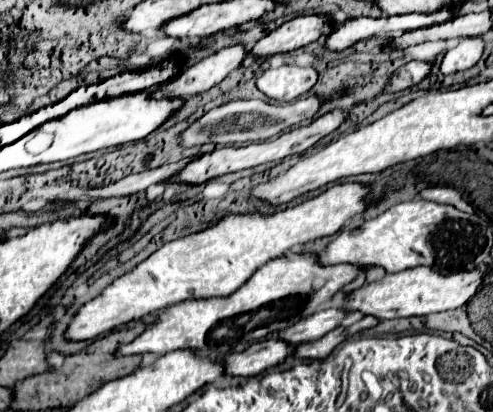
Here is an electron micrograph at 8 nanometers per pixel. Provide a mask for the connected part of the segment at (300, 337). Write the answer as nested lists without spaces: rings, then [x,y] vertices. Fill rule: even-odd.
[[[329,307],[325,311],[319,311],[311,317],[301,319],[299,323],[291,325],[289,329],[285,329],[279,337],[285,339],[287,343],[299,345],[299,343],[307,343],[307,341],[317,341],[321,339],[325,333],[333,331],[337,325],[341,325],[341,321],[347,317],[349,313],[341,307]]]

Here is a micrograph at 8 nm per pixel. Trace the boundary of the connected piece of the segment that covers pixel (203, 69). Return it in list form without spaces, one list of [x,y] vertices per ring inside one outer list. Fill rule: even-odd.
[[[241,45],[221,49],[207,59],[199,61],[197,65],[185,69],[177,77],[165,81],[163,85],[149,87],[153,97],[193,97],[199,93],[209,91],[211,87],[219,85],[233,69],[237,69],[247,55],[247,49]]]

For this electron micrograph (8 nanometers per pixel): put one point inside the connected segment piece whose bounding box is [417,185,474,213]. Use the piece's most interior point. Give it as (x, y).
(440, 194)

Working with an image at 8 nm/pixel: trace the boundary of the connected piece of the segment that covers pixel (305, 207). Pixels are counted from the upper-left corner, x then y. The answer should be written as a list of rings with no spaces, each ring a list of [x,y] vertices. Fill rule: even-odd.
[[[333,183],[323,193],[315,195],[307,201],[301,201],[297,205],[273,211],[273,213],[261,213],[261,211],[229,213],[229,215],[221,217],[219,221],[211,223],[209,227],[205,227],[203,231],[197,231],[197,233],[185,235],[177,241],[165,243],[151,257],[147,257],[143,263],[139,263],[133,271],[115,279],[101,295],[97,295],[93,301],[89,301],[87,305],[83,305],[79,309],[73,323],[69,325],[67,337],[73,341],[93,339],[99,333],[117,329],[129,321],[143,319],[145,315],[149,315],[161,307],[167,307],[167,305],[173,305],[173,303],[179,303],[185,299],[231,295],[255,273],[255,269],[259,269],[267,261],[281,257],[285,251],[293,249],[295,245],[307,243],[317,237],[335,235],[345,225],[345,221],[349,221],[351,217],[361,215],[361,213],[365,213],[365,185],[363,183]]]

